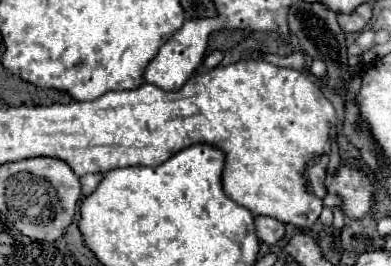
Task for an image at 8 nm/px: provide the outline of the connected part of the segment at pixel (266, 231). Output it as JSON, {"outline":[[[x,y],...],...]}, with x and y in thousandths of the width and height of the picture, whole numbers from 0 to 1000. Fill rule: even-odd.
{"outline":[[[652,812],[652,880],[673,917],[703,917],[729,880],[729,842],[688,820],[688,812]]]}

